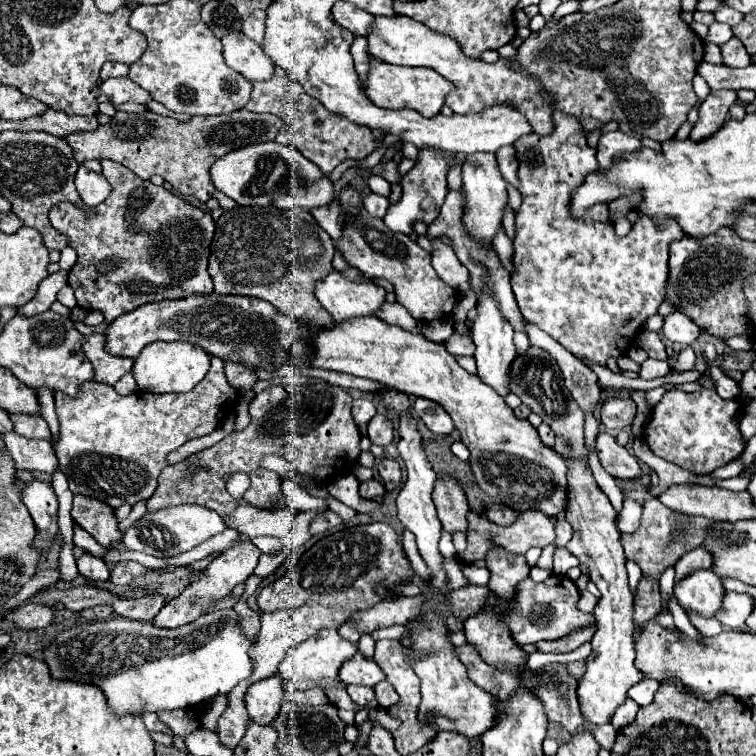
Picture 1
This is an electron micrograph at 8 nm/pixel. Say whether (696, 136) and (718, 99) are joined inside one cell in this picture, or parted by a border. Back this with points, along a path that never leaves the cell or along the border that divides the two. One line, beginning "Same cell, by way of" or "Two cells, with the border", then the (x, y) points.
Same cell, by way of (704, 129)

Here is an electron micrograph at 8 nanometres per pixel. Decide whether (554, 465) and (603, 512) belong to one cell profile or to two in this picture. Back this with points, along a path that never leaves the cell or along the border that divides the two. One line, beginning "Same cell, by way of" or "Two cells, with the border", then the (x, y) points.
Two cells, with the border (563, 516), (563, 514), (566, 513), (566, 511), (568, 511), (568, 505), (570, 500), (570, 492), (568, 485), (569, 467), (566, 459)

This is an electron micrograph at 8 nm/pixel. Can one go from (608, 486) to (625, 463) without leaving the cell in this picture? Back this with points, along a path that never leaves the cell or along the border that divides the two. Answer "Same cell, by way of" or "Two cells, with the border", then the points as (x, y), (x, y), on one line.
Two cells, with the border (594, 449), (597, 451), (603, 468), (613, 478), (618, 480)

